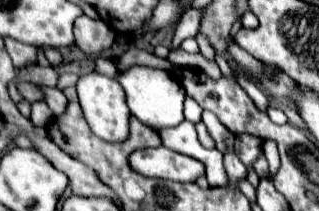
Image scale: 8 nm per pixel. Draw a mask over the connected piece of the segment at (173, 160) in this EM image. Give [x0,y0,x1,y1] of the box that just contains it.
[129,147,205,183]

